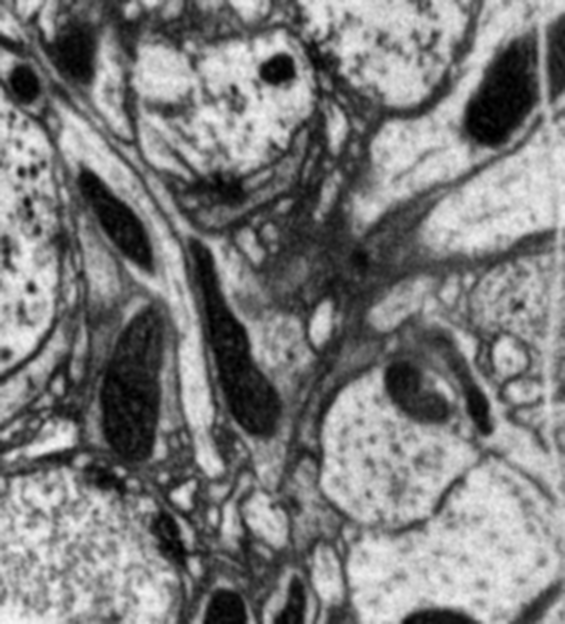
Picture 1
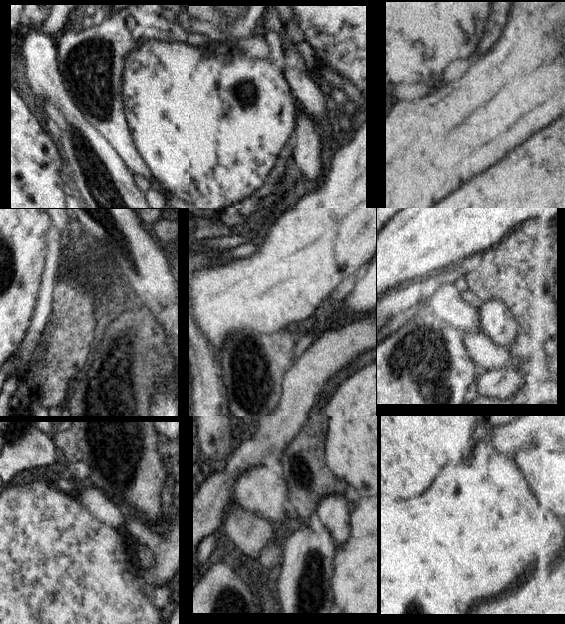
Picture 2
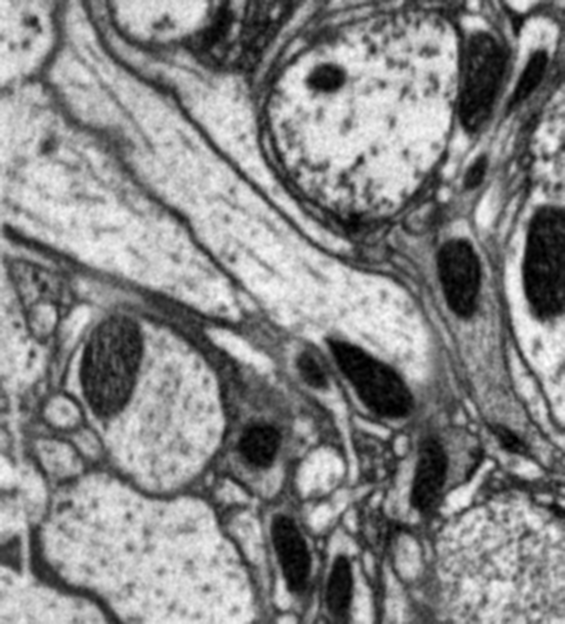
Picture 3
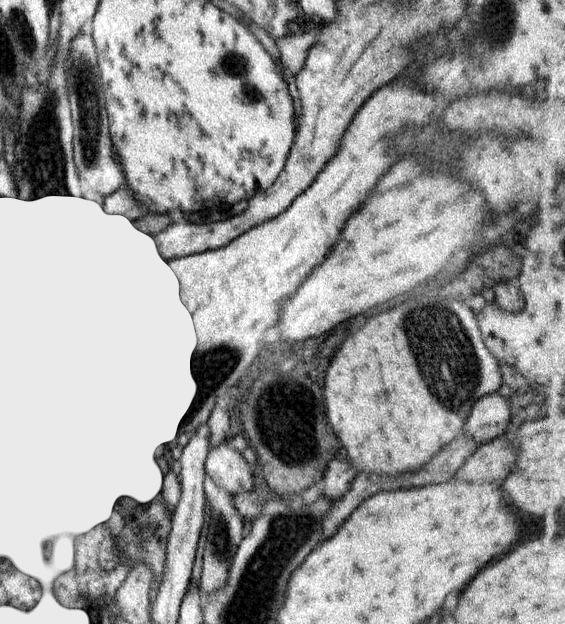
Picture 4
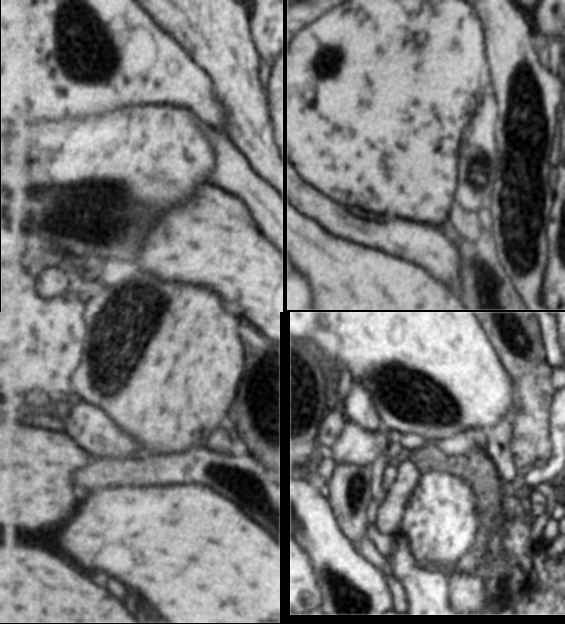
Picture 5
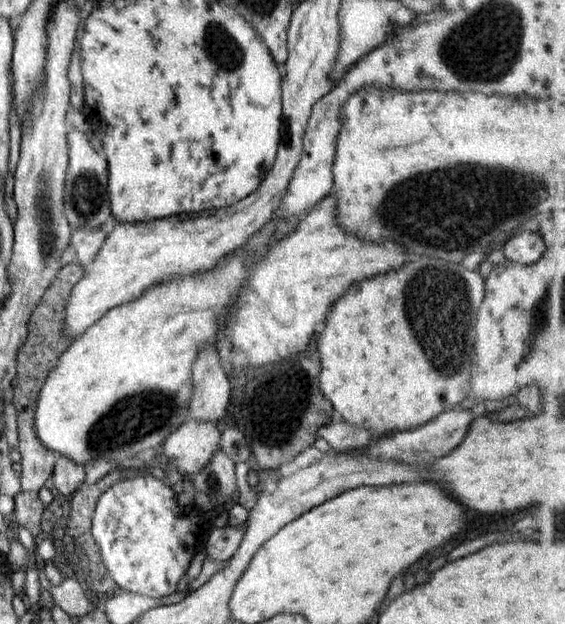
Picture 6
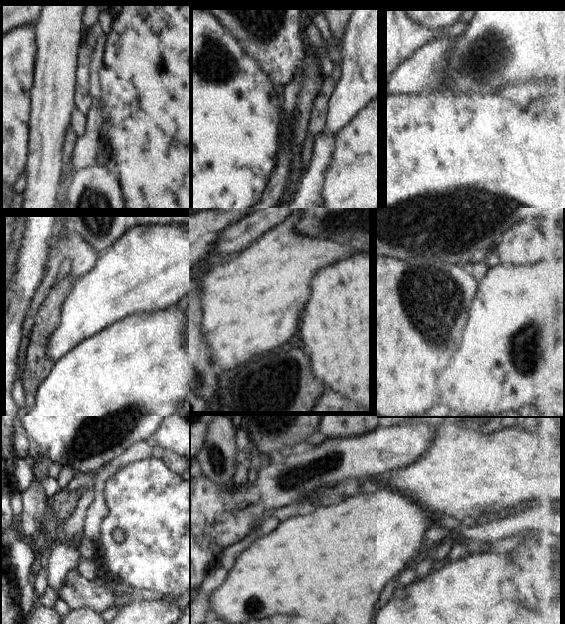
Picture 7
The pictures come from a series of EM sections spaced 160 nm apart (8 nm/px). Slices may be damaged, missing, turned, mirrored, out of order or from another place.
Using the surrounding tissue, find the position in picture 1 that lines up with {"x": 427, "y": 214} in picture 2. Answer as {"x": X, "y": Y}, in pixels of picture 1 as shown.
{"x": 433, "y": 223}

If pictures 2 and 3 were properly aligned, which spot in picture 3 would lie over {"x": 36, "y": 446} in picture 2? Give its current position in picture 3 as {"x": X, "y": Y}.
{"x": 505, "y": 454}

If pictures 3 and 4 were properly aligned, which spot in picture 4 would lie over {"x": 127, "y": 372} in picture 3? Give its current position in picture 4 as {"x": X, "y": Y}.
{"x": 427, "y": 372}

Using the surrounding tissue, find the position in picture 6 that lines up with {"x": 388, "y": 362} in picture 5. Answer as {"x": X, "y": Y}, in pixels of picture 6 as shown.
{"x": 184, "y": 375}

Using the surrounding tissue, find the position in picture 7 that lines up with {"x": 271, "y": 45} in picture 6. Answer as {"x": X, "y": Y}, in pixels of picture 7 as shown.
{"x": 273, "y": 63}

